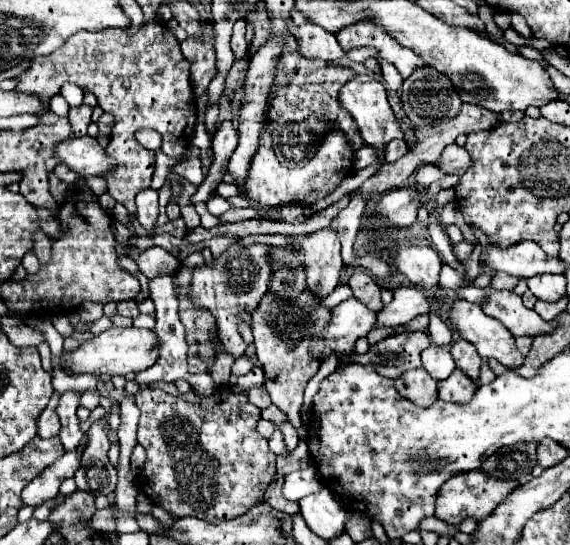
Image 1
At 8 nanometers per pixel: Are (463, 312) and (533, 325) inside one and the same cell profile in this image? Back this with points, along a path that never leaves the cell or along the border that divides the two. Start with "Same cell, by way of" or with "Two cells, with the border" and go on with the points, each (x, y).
Two cells, with the border (480, 305), (486, 315), (503, 323), (504, 327), (510, 333), (513, 333), (515, 337)

